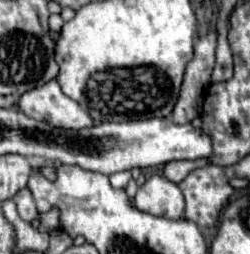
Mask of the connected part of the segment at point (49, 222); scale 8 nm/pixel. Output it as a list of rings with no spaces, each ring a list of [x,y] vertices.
[[[49,209],[49,211],[45,211],[45,213],[39,213],[39,217],[33,221],[33,225],[35,225],[39,231],[59,229],[59,227],[61,227],[59,209]]]

